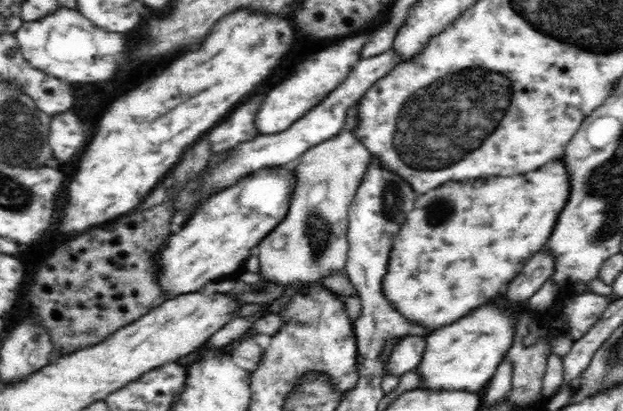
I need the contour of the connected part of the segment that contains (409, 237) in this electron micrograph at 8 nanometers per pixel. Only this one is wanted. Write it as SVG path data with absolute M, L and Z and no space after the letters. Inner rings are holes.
M563 160L544 164L544 168L516 174L506 178L486 178L486 180L466 180L442 184L434 192L417 195L414 208L407 214L407 219L399 228L394 239L394 248L390 251L386 274L382 280L382 292L392 306L410 322L428 326L428 330L440 330L474 308L488 304L496 298L504 286L522 272L528 258L542 250L550 232L554 230L558 213L569 197L570 183ZM484 232L496 232L496 238L480 238Z

